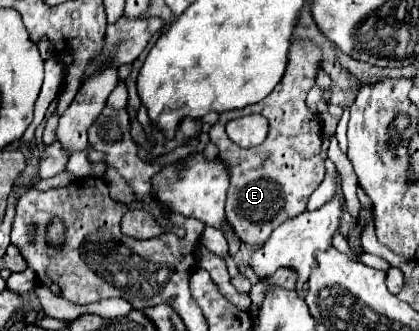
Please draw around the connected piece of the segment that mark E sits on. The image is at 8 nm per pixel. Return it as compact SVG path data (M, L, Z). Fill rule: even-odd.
M296 40L290 44L288 58L290 58L290 62L288 62L284 78L280 80L280 86L276 86L276 90L272 90L272 94L268 94L268 98L264 98L264 102L258 102L256 106L246 106L244 110L232 110L232 114L222 114L220 120L210 130L210 140L218 146L220 160L228 166L228 174L230 174L230 186L228 186L228 198L226 198L226 218L242 242L256 244L256 246L262 246L270 238L274 228L278 228L282 222L302 214L310 194L320 186L320 182L324 178L324 158L322 158L322 148L320 148L322 146L322 126L320 126L318 116L312 114L310 108L306 106L306 94L316 84L316 74L320 70L320 62L322 62L322 50L312 40ZM254 112L268 118L270 132L268 132L268 138L260 146L242 150L226 136L224 128L226 128L226 122L246 116L246 114L254 114Z

